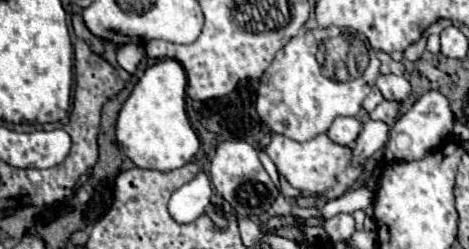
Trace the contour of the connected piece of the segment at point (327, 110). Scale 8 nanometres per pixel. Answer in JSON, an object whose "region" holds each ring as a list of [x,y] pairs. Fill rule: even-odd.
{"region":[[[314,30],[294,36],[274,56],[257,88],[256,111],[262,122],[268,124],[272,132],[288,136],[296,142],[306,142],[318,134],[324,134],[338,116],[356,116],[380,72],[380,60],[370,48],[370,64],[360,78],[352,82],[332,82],[322,76],[320,64],[316,62],[316,50],[318,38],[314,36]]]}

